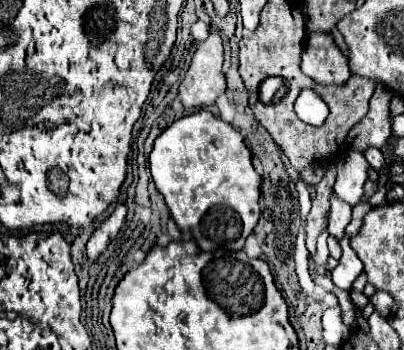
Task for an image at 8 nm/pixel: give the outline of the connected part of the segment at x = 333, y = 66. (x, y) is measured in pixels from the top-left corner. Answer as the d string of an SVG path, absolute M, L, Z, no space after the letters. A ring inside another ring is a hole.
M310 32L304 40L302 50L302 70L318 84L344 86L352 76L348 68L348 58L334 44L330 34Z

